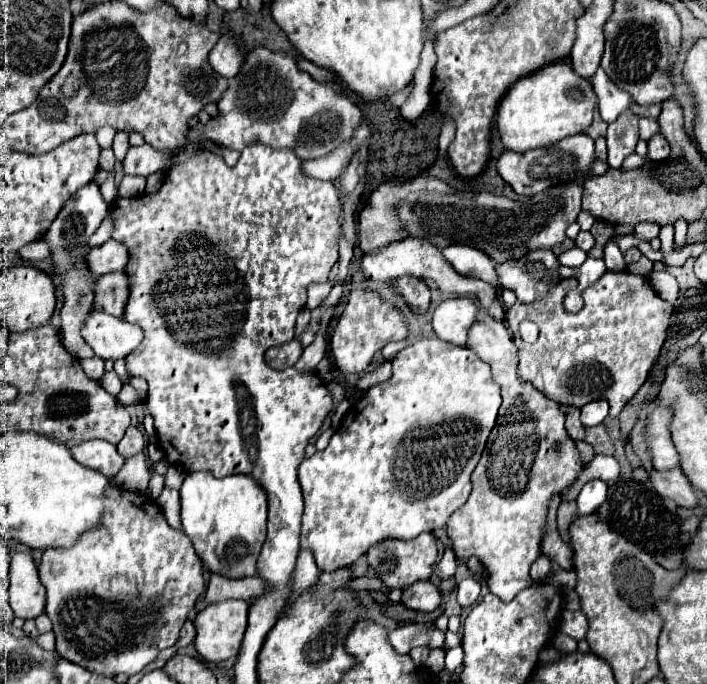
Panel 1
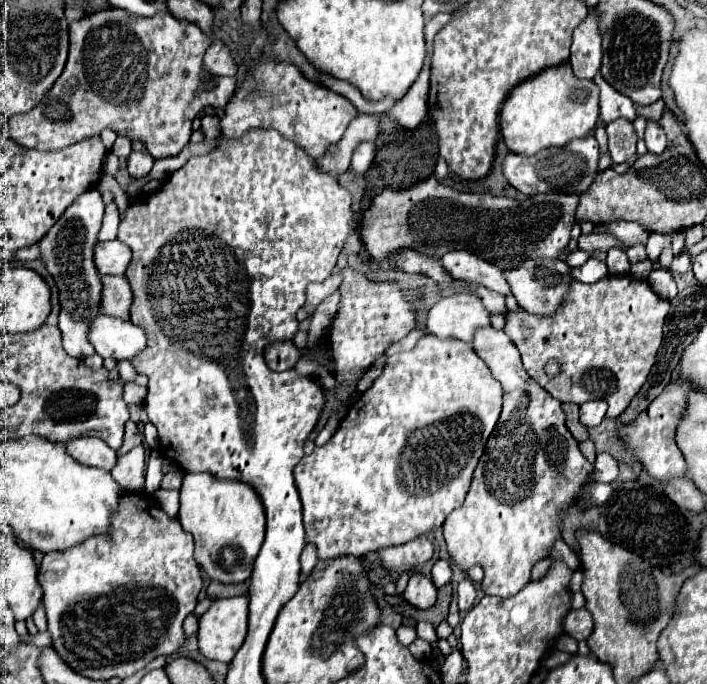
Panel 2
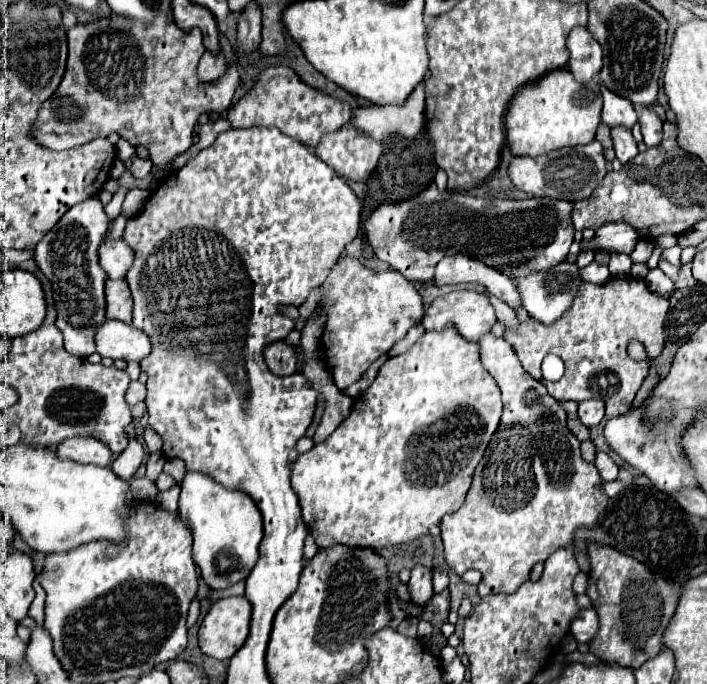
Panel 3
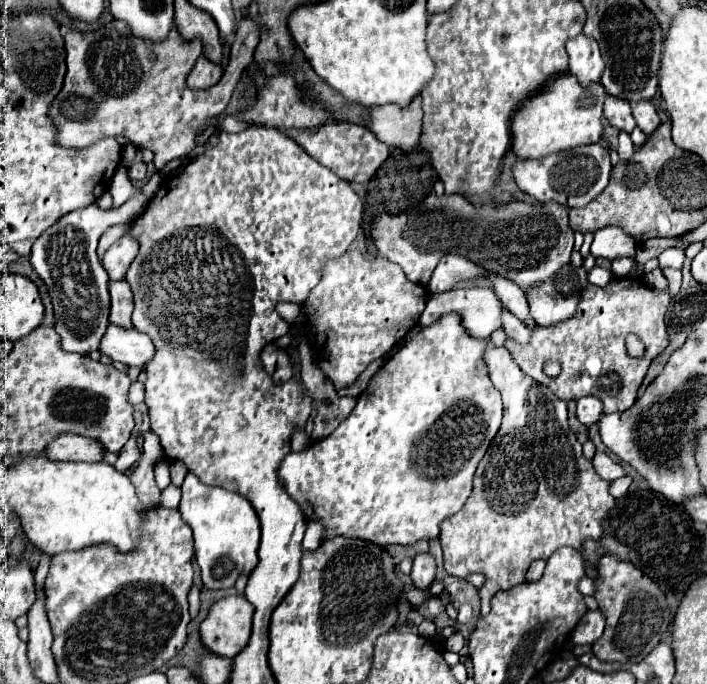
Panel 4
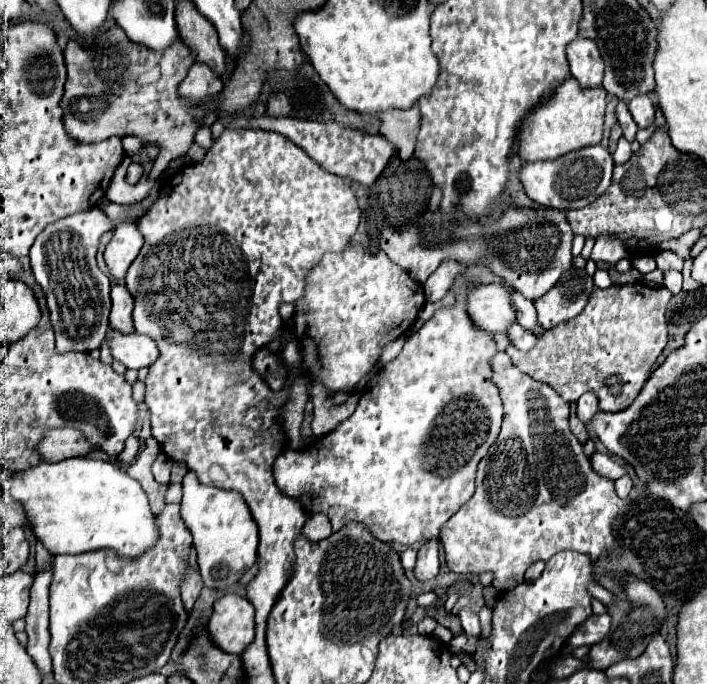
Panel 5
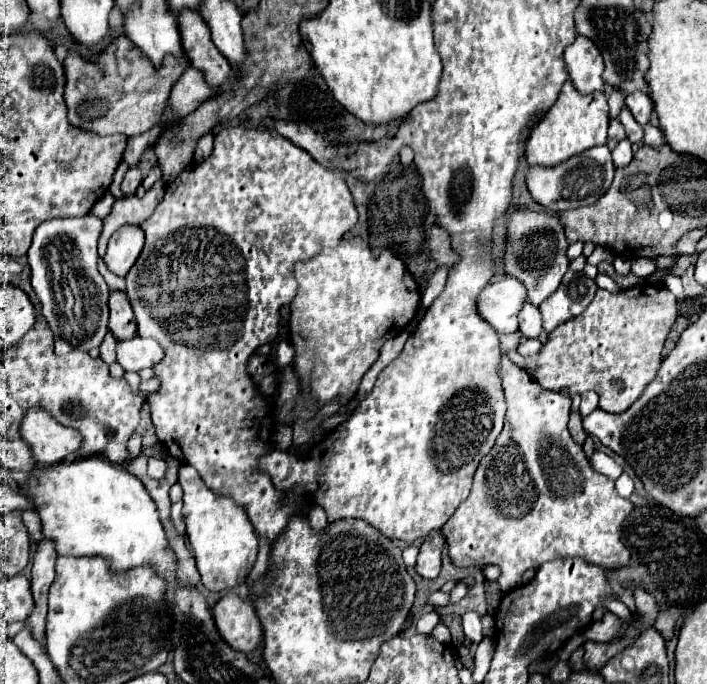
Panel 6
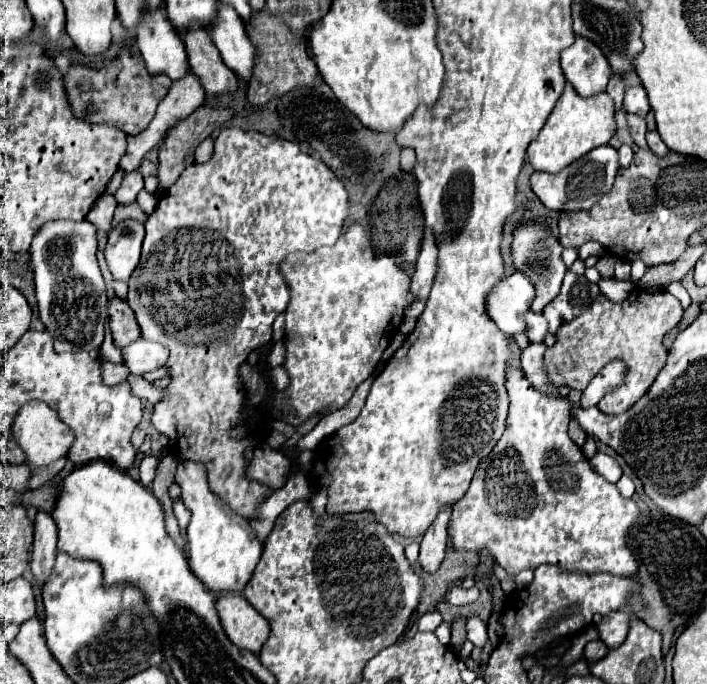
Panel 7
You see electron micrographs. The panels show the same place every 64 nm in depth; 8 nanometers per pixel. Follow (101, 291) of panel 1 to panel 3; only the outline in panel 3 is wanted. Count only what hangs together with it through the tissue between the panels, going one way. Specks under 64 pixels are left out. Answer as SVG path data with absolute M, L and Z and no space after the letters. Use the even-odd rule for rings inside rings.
M108 280L106 282L106 318L120 320L124 324L132 322L132 294L128 282L122 280Z

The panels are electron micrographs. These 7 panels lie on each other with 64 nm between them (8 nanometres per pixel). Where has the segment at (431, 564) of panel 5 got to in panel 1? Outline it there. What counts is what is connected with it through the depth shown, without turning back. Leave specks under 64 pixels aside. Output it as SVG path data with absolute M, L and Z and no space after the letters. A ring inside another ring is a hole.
M432 582L412 584L408 590L404 590L402 604L418 612L432 612L440 604L440 590Z

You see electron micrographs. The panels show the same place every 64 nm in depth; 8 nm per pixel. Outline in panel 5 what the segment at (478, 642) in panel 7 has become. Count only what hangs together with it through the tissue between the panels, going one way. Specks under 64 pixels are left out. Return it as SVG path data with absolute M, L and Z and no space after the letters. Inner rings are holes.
M462 608L458 612L458 618L462 622L462 628L464 628L466 636L472 636L472 638L480 636L480 620L478 620L476 612L472 612L470 608Z

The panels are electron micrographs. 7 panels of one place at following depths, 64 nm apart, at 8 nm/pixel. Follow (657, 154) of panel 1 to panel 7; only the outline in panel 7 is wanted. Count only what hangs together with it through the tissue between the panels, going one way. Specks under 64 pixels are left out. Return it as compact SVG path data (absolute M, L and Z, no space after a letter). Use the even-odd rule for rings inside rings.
M632 84L626 88L624 92L624 110L630 114L638 114L638 116L646 116L650 106L648 106L648 96L646 90L640 84Z

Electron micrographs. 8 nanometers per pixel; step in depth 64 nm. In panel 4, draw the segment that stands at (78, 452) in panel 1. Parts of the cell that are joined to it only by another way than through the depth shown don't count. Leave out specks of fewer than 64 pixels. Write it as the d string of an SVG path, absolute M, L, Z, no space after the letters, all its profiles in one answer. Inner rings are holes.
M58 434L44 454L50 460L72 460L72 462L100 462L102 460L102 446L100 442L78 436L78 434Z

